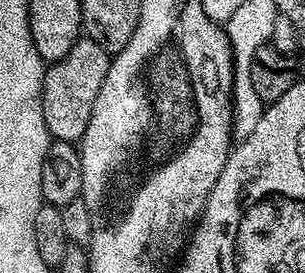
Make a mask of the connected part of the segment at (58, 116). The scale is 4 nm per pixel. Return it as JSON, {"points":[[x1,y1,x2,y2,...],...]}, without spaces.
{"points":[[80,38,64,54,64,58,53,61,46,69,42,83,42,109,44,126,48,126,54,140,69,144,81,141,84,130,88,128,88,118,94,105,96,94,110,69,111,53,105,52,96,42]]}

